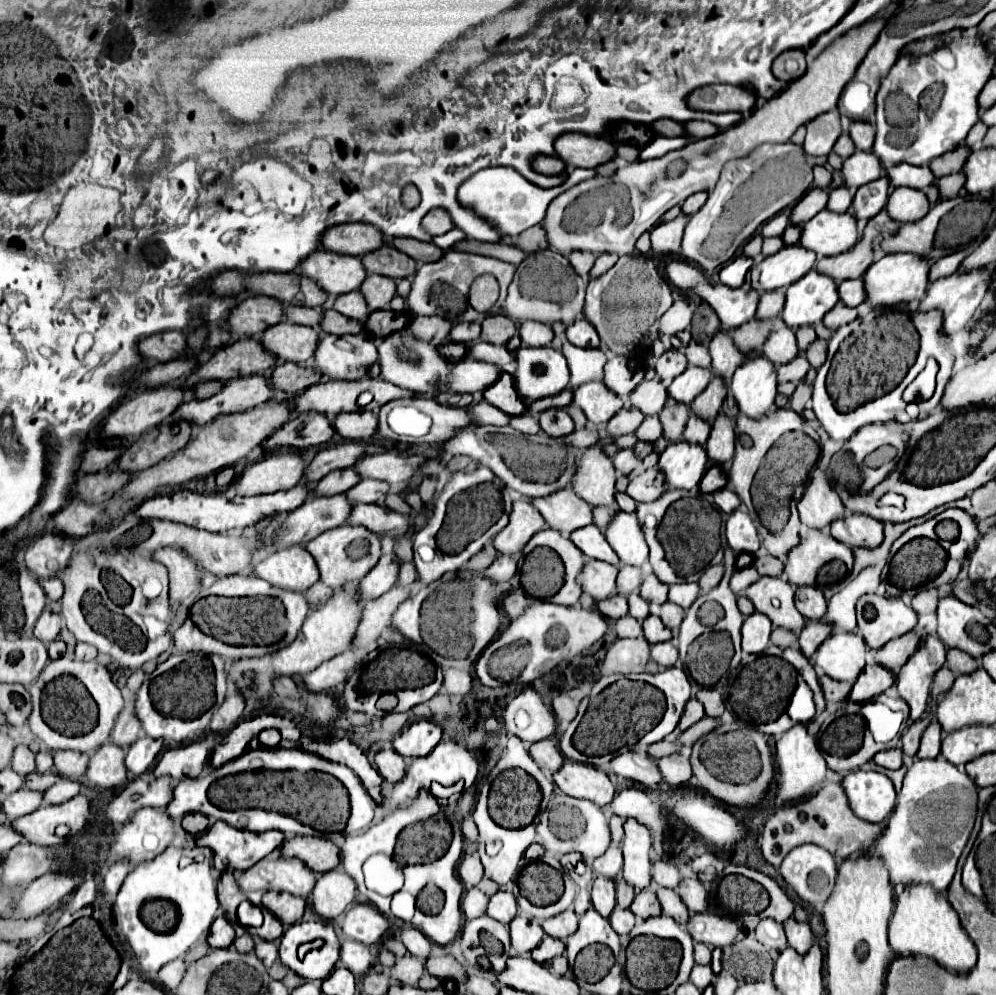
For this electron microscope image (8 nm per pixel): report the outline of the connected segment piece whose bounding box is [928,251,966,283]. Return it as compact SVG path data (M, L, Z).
M956 251L956 253L952 253L952 255L946 255L946 257L938 259L938 261L930 267L928 281L932 283L932 281L938 281L938 279L942 279L942 277L946 277L946 275L952 275L952 273L958 269L958 265L962 263L964 257L966 257L966 251Z

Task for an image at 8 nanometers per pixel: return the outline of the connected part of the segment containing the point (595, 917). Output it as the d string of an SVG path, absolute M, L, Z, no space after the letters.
M590 907L582 919L580 919L580 925L578 925L578 931L574 935L568 937L566 941L566 957L570 961L570 965L574 965L574 959L576 955L592 945L592 943L606 943L610 945L614 951L620 947L620 937L618 933L610 927L608 919L604 919L594 907Z

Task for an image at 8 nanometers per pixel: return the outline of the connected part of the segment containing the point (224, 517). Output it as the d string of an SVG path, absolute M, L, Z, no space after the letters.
M304 483L288 489L288 491L278 491L272 495L260 495L260 497L234 497L234 499L226 499L220 495L202 495L196 491L178 491L172 495L164 495L164 497L152 497L148 501L144 501L134 515L140 519L168 519L168 521L176 521L176 523L184 523L196 529L204 529L204 531L214 531L214 533L226 533L230 529L246 529L252 527L254 523L260 523L264 519L270 519L272 515L280 515L280 513L288 513L294 511L296 507L300 507L304 503L304 499L308 497L308 487Z

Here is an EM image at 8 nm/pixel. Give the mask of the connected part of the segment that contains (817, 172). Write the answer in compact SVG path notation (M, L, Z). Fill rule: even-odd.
M816 165L814 167L814 187L818 189L828 189L832 185L832 173L826 167Z

